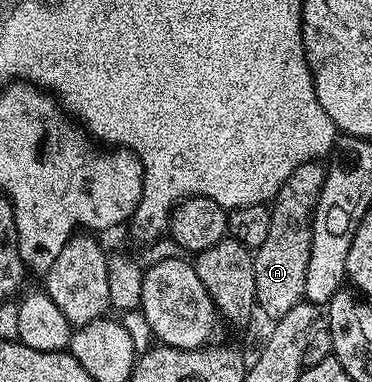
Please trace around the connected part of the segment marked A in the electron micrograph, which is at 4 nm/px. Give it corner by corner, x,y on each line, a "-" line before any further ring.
320,161
303,163
286,177
282,189
270,200
270,233
260,247
255,248
254,261
254,289
256,290
256,307
268,318
275,321
286,317
294,305
304,299
306,289
306,269
310,265
310,237
312,236
312,215
316,212
316,202
320,196
320,187
324,183
325,164

